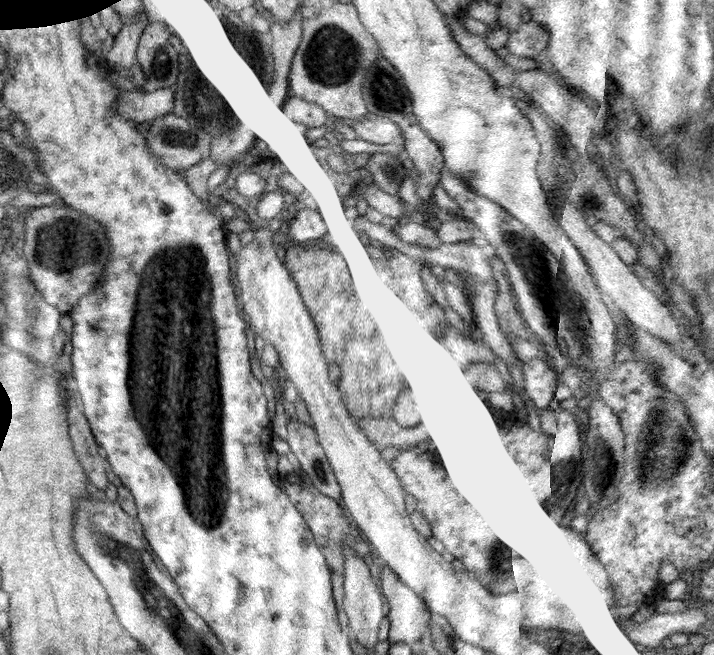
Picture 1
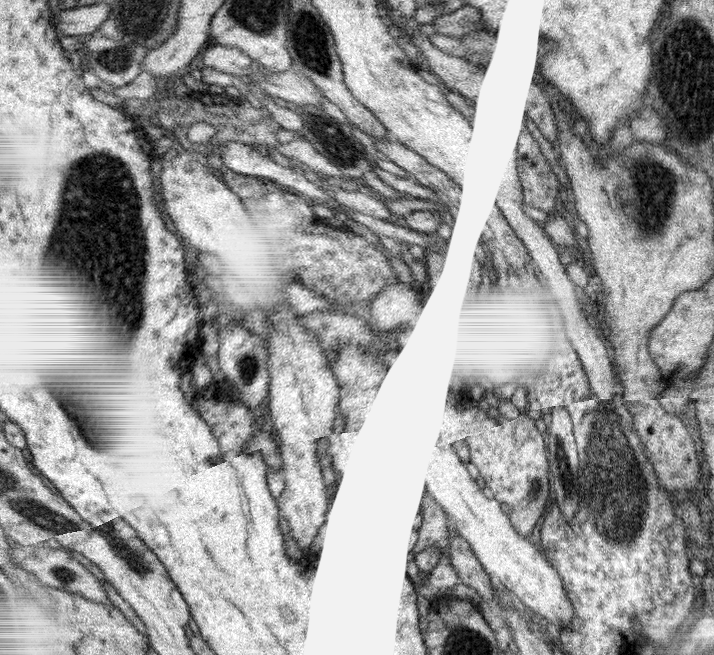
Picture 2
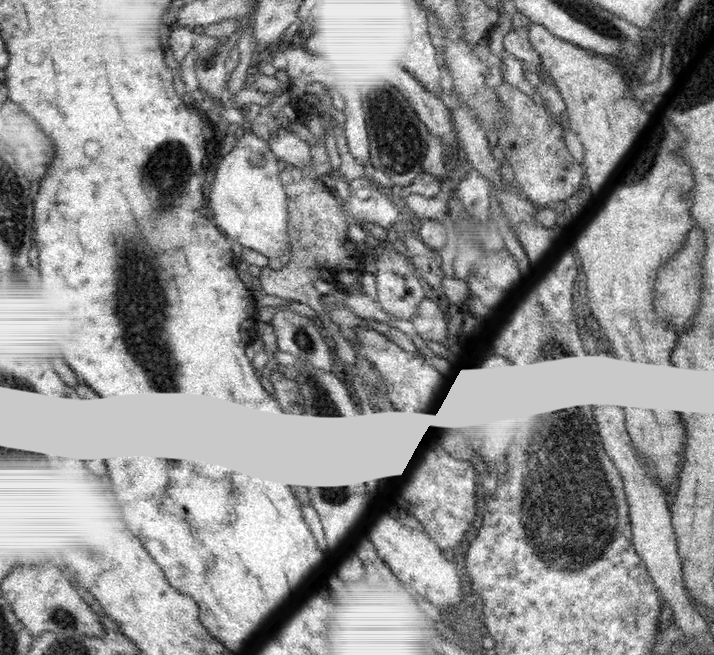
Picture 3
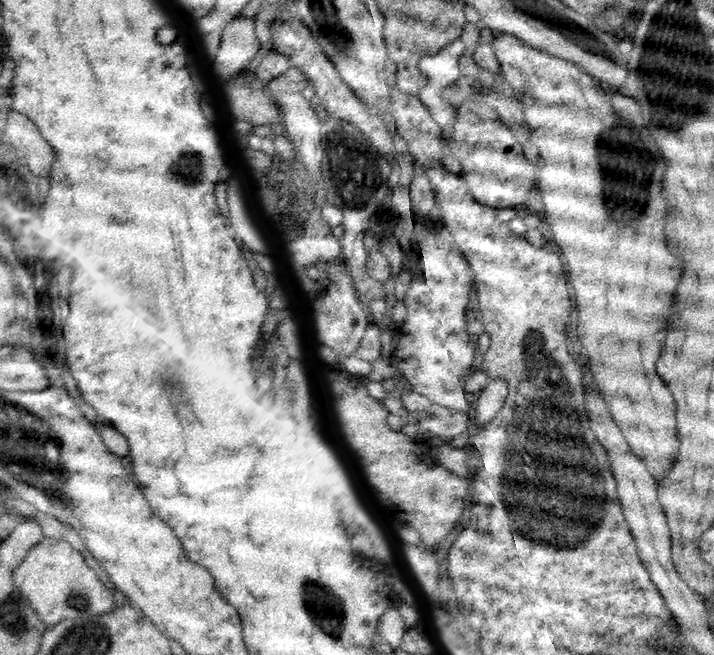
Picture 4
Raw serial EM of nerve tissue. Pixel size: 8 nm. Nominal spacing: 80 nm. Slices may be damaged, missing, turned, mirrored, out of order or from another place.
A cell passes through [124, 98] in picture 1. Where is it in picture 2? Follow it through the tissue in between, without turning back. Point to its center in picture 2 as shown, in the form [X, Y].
[85, 20]

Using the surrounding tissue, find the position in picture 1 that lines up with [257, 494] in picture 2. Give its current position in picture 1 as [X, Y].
[319, 585]

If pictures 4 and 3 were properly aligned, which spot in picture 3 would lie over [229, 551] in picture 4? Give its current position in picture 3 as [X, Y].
[218, 582]

